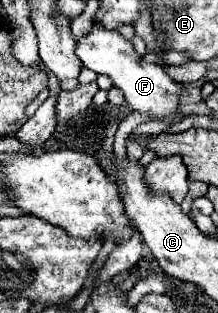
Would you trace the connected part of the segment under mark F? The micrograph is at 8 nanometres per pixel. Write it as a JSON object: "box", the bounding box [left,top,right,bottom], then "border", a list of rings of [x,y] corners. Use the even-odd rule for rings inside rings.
{"box":[76,22,184,134],"border":[[[94,22],[88,36],[82,36],[76,42],[76,56],[82,60],[86,68],[94,70],[96,74],[110,76],[112,84],[124,92],[124,98],[130,110],[146,114],[150,116],[150,120],[168,120],[166,134],[178,134],[178,132],[172,132],[170,128],[182,122],[184,118],[184,114],[180,112],[180,106],[182,106],[180,98],[182,98],[184,86],[180,82],[174,82],[162,66],[144,62],[144,58],[134,50],[132,42],[126,40],[118,30],[106,30],[102,24]]]}

